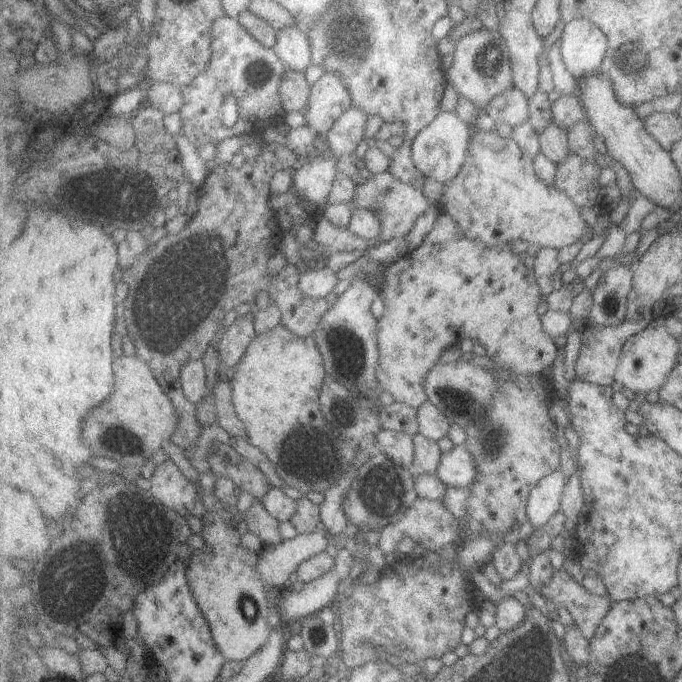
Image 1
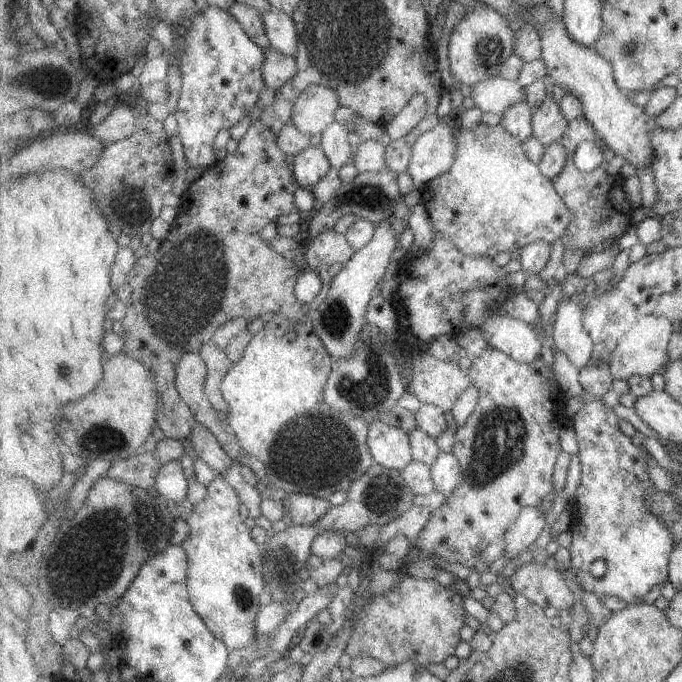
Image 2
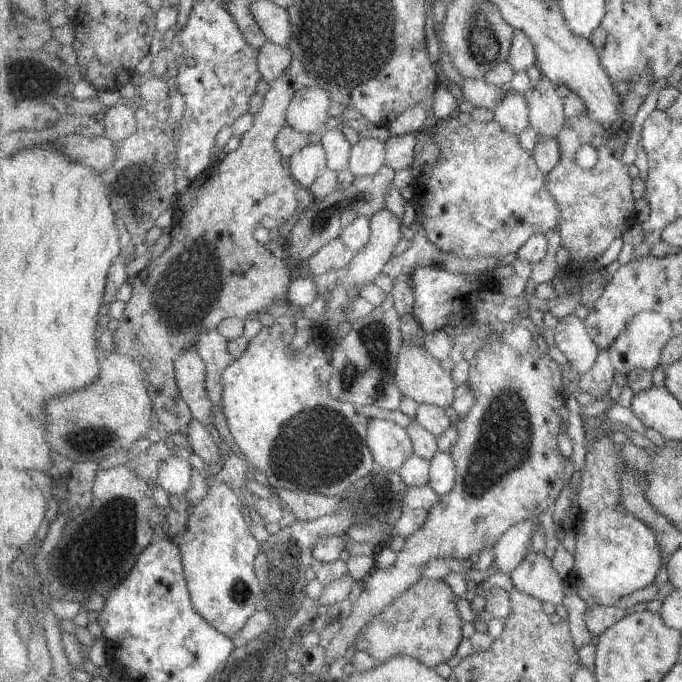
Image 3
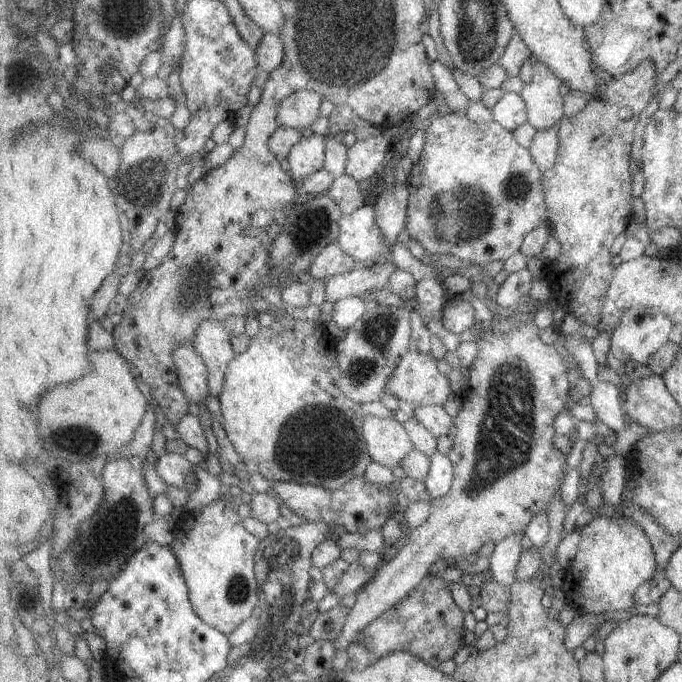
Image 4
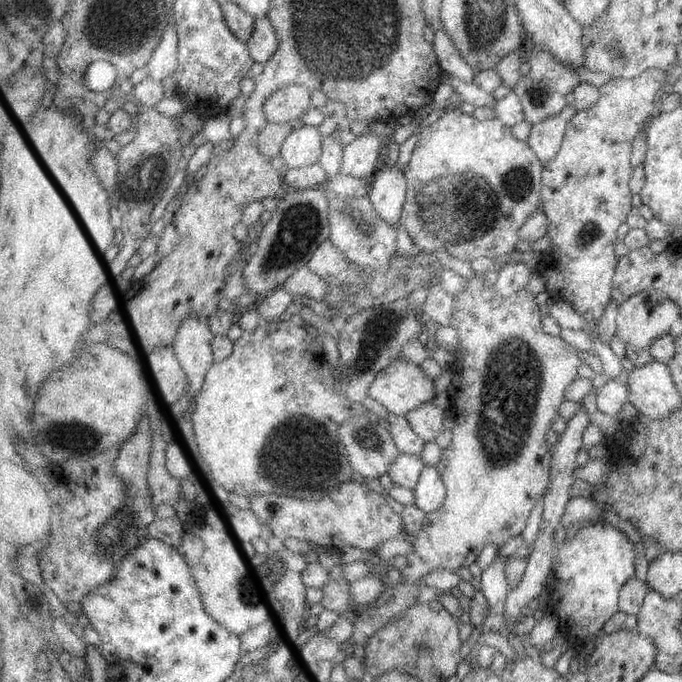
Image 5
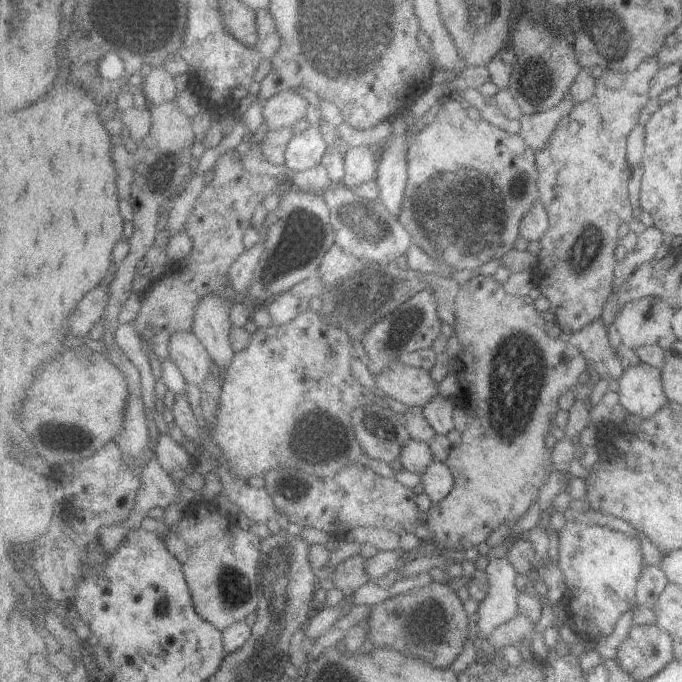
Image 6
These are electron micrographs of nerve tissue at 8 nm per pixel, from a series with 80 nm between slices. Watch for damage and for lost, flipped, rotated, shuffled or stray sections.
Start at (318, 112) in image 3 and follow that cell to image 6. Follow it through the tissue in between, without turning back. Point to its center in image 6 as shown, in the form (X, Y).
(287, 108)

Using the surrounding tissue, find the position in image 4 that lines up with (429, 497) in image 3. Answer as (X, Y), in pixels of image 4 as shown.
(429, 497)

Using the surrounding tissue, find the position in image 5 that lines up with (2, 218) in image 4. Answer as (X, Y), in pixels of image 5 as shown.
(16, 210)

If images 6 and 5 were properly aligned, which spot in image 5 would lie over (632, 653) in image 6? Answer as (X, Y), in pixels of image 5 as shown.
(611, 663)

